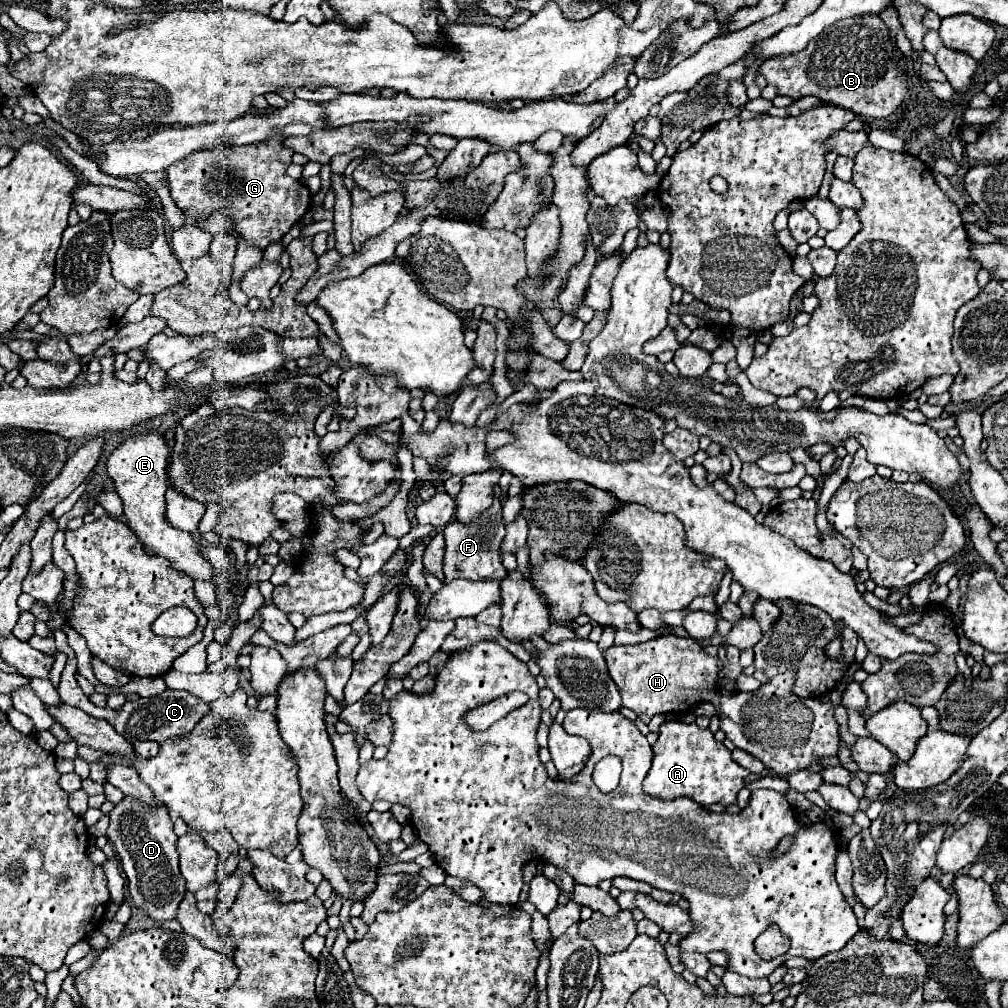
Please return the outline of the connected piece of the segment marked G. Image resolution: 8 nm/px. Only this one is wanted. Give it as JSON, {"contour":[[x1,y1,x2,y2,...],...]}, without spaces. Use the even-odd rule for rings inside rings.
{"contour":[[281,140,197,152,197,156,189,156,189,160,167,168,171,198,181,210,201,220,217,210,225,210,233,220,231,232,235,238,245,238,259,248,267,248,267,244,281,240,311,208,307,186,287,174,291,156,293,152,281,148]]}

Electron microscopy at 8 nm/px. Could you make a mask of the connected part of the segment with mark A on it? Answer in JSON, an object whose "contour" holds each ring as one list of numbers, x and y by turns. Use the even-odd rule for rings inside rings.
{"contour":[[671,720,663,722,659,728,659,740,653,744,653,764,643,782,643,790,661,800,689,796,701,806,715,802,727,806,737,802,737,792,743,788,747,774,749,770,731,758,731,752,723,746,723,742,713,738,709,728]]}

